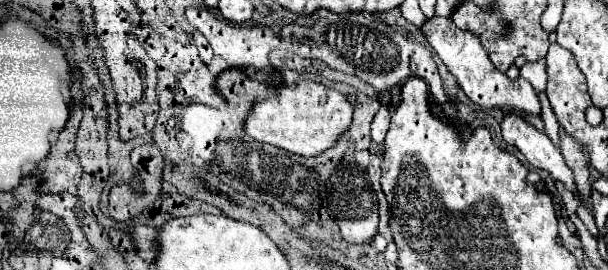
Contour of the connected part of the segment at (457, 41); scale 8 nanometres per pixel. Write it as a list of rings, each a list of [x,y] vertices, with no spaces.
[[[447,17],[427,19],[421,25],[421,33],[431,45],[431,49],[437,53],[437,57],[445,63],[445,67],[455,75],[459,87],[471,101],[475,101],[481,107],[501,107],[501,109],[509,107],[509,109],[519,109],[531,115],[539,115],[541,105],[537,99],[537,91],[531,87],[531,83],[521,77],[517,81],[511,81],[505,73],[495,69],[485,49],[477,41],[477,37],[465,29],[459,29],[453,23],[453,19],[447,19]]]

